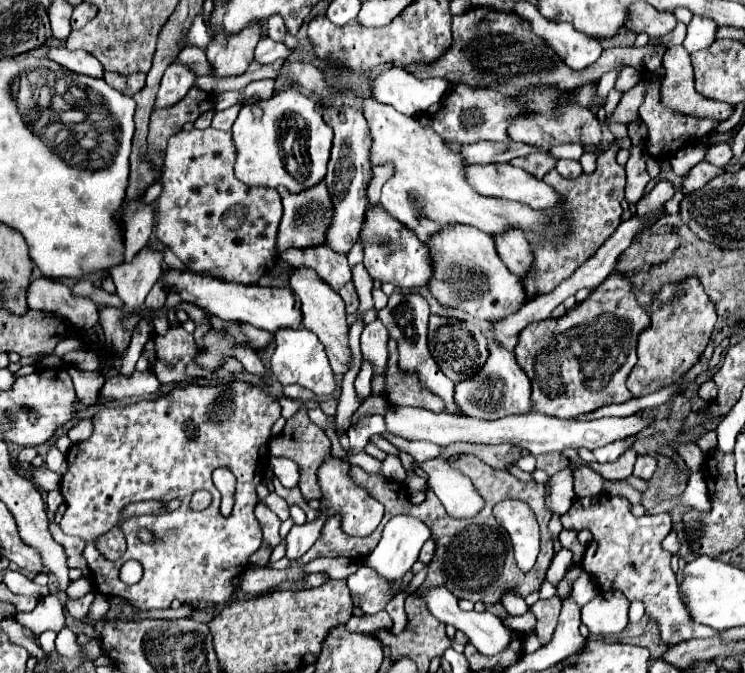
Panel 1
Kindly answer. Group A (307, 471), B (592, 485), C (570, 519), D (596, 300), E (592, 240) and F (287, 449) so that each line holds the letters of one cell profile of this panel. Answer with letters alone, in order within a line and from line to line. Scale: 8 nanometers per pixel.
A F
B
C
D
E

